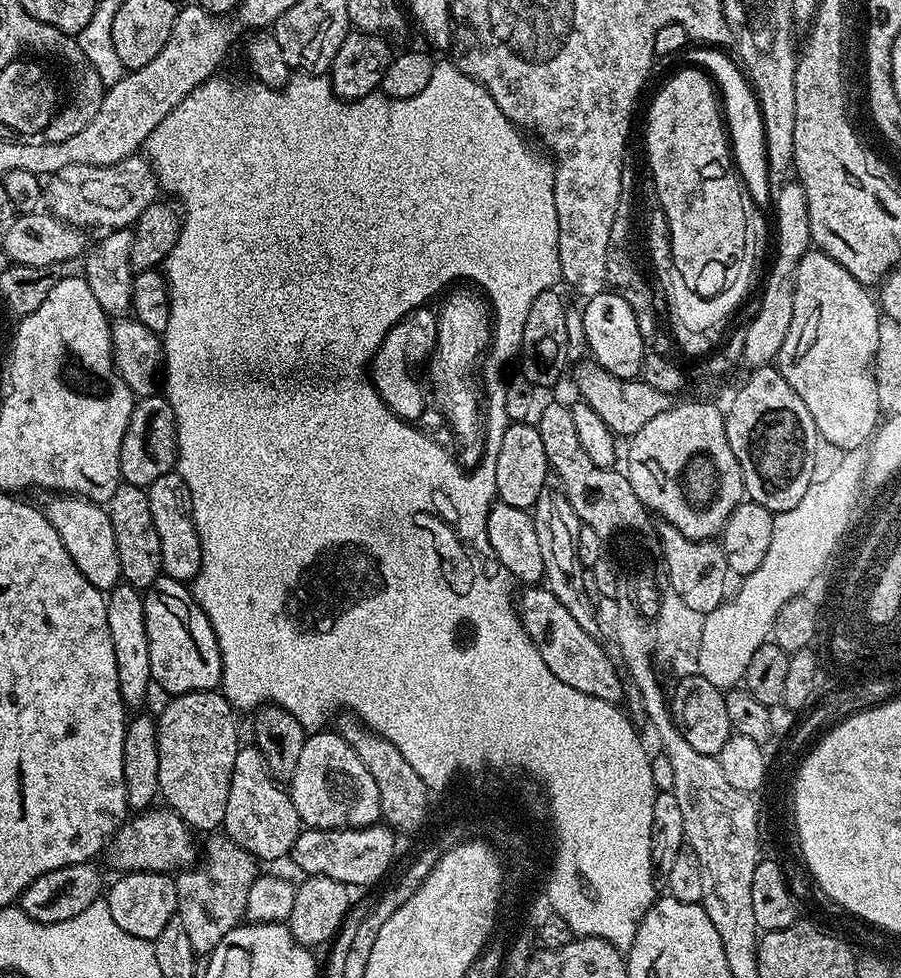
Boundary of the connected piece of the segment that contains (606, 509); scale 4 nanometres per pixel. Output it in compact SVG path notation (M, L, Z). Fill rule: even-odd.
M553 398L535 426L542 434L542 446L546 446L549 469L563 486L566 498L570 498L570 506L574 506L574 514L578 514L581 525L603 538L611 538L615 531L654 527L653 517L638 494L634 494L634 486L630 486L627 475L616 468L594 466L590 454L582 448L578 430L574 427L574 414L567 403L559 404L559 399Z

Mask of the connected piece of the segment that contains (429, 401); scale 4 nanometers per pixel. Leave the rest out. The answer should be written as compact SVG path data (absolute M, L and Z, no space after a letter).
M421 306L406 313L393 328L388 331L382 346L372 356L370 375L372 384L387 408L399 420L420 422L433 407L432 386L429 380L429 364L432 352L436 348L436 335L439 322L437 313L431 307Z

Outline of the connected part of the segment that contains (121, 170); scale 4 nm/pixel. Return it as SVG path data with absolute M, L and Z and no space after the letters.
M137 154L110 166L75 164L58 170L46 184L46 208L57 220L81 230L115 230L135 225L142 210L157 203L156 192L158 185L152 165Z

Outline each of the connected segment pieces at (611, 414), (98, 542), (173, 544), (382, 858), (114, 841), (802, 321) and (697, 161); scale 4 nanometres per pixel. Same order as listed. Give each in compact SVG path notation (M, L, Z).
M584 358L575 365L576 388L580 391L579 399L590 406L590 410L596 411L606 423L612 427L612 431L620 438L631 438L650 422L650 418L658 418L670 407L669 397L663 396L654 386L647 384L642 378L634 380L620 380L614 374L602 370L602 366L596 364L591 358Z
M52 494L42 504L42 511L47 516L50 526L58 530L58 538L62 538L62 546L66 546L66 554L74 558L74 566L82 570L86 582L105 594L121 583L120 563L118 562L118 546L114 542L114 526L108 517L107 507L88 500L85 496L71 494Z
M173 470L162 474L146 490L150 502L150 514L154 517L154 530L158 530L158 542L162 546L163 575L191 582L195 580L202 566L202 546L198 538L198 530L192 513L192 495L190 486Z
M384 822L368 828L304 828L294 842L290 860L304 871L305 877L325 876L353 889L364 888L387 874L396 856L396 839L397 833Z
M144 810L139 814L133 815L124 821L124 825L120 827L115 836L112 837L106 848L106 857L117 869L117 873L126 872L166 872L169 874L179 873L185 868L191 868L198 860L198 840L194 835L193 829L189 828L175 812L171 810L163 810L164 812L156 812L157 810Z
M810 250L796 267L794 278L794 318L780 347L778 367L782 378L790 382L794 394L806 402L810 418L814 418L819 439L833 444L837 450L864 448L873 439L872 431L882 417L876 385L876 351L882 313L878 300L867 287L856 281L850 270L842 270L825 252Z
M685 66L681 72L676 72L660 89L656 92L656 97L652 100L652 105L648 108L648 133L645 134L644 140L648 143L648 168L652 171L652 184L656 187L656 196L658 199L658 206L662 211L664 211L665 218L668 220L668 229L670 230L670 246L672 247L672 257L674 258L674 266L678 266L678 274L682 274L682 278L686 278L686 286L690 286L690 290L694 290L700 296L713 296L718 294L725 286L728 285L730 279L730 271L728 272L728 267L731 266L735 260L740 260L744 256L744 247L749 247L750 244L750 223L748 224L748 212L744 209L744 202L746 204L746 193L745 189L742 187L740 173L738 173L735 164L733 163L733 155L730 151L730 143L728 133L725 131L725 121L722 119L722 108L718 103L718 92L714 87L713 81L710 79L708 72L701 70L696 66Z

